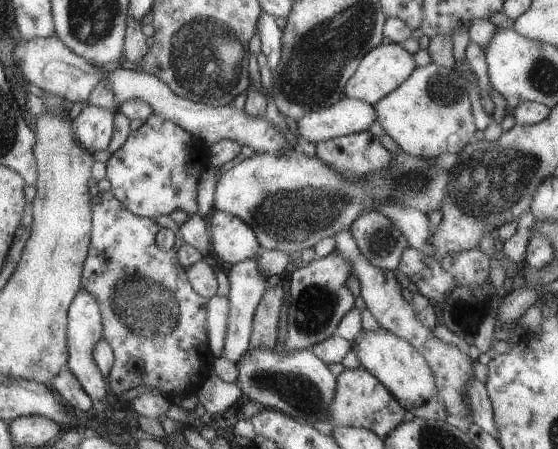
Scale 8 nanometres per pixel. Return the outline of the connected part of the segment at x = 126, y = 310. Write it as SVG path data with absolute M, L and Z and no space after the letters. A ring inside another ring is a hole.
M104 191L99 195L93 196L93 225L91 228L91 243L89 246L89 253L86 256L83 264L83 273L81 284L86 290L89 290L98 301L101 315L103 318L103 338L106 339L113 348L115 354L115 361L112 370L108 373L107 383L109 388L113 391L116 397L124 394L124 391L138 388L140 386L148 386L156 388L158 391L166 392L169 396L176 396L178 394L190 395L197 394L197 390L201 384L206 380L207 376L213 370L213 360L215 356L208 344L207 331L207 304L209 299L201 297L193 290L192 285L187 277L187 269L185 269L177 257L179 248L185 243L180 236L180 227L177 222L172 220L170 215L162 215L157 217L142 217L132 214L115 196L112 191ZM161 228L170 228L175 234L175 245L170 250L161 250L155 241L155 236L160 232Z

